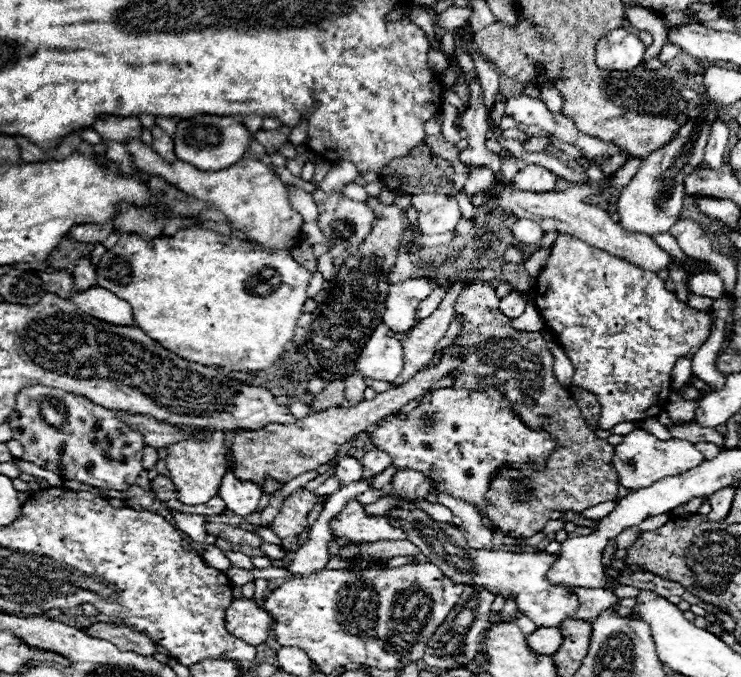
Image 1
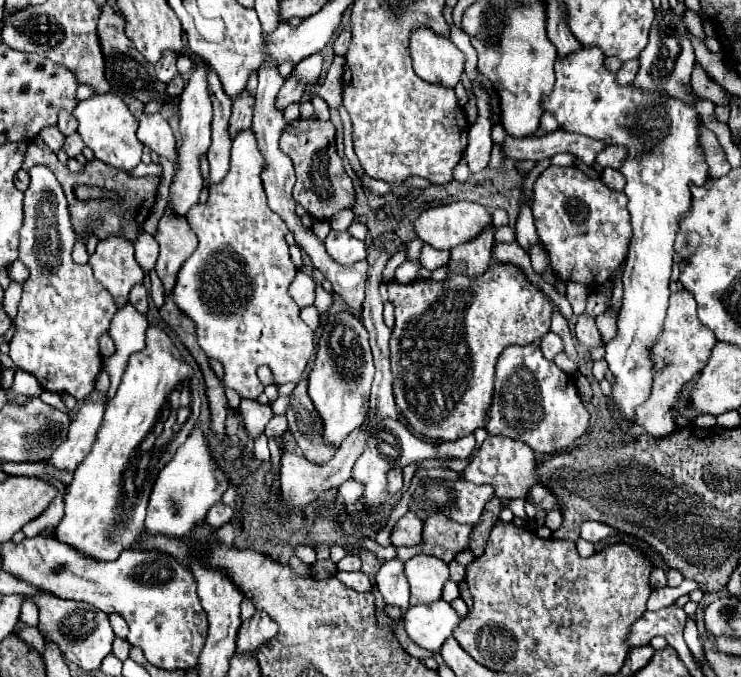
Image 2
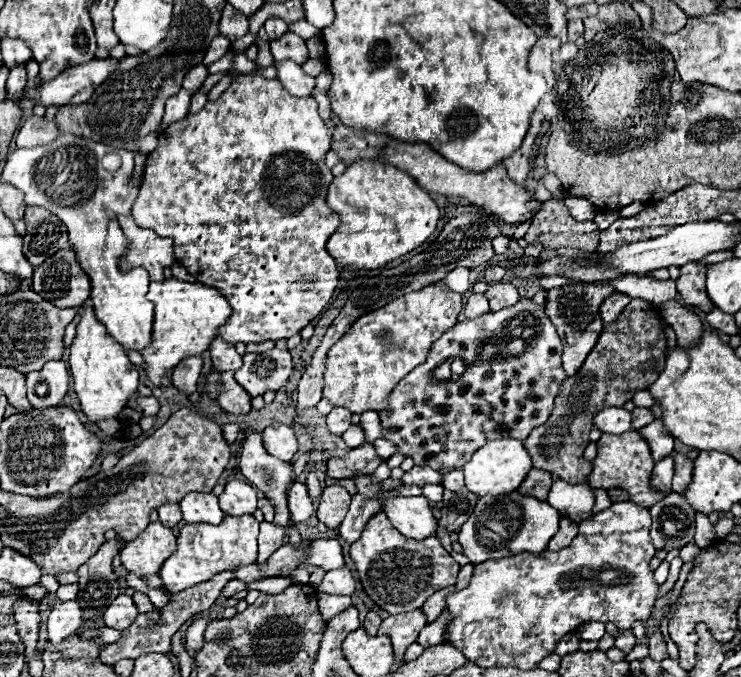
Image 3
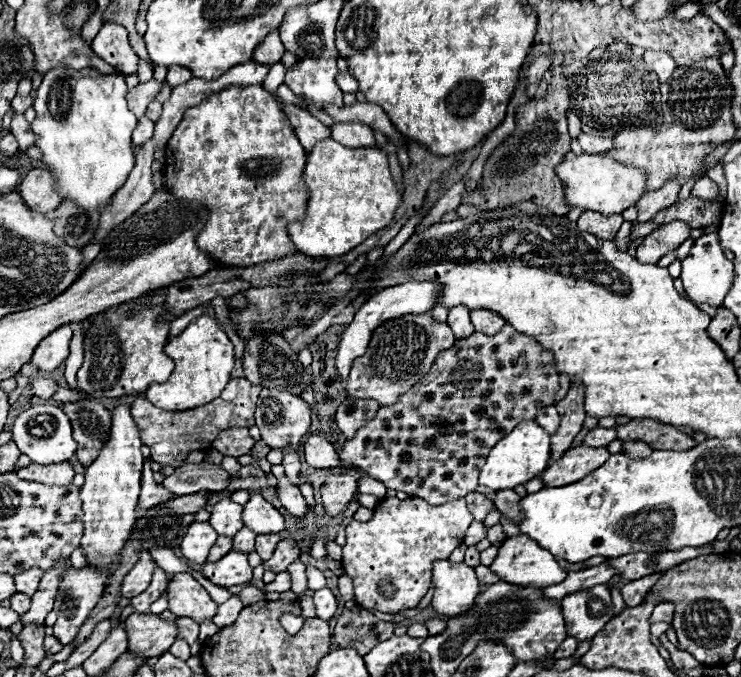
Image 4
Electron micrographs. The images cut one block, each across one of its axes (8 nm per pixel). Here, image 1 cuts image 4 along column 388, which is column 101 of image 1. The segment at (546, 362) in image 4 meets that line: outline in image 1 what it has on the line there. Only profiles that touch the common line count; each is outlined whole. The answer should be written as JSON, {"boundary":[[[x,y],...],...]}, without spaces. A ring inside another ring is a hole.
{"boundary":[[[40,384],[26,386],[16,396],[16,408],[8,416],[8,424],[14,432],[12,438],[24,446],[24,460],[58,474],[62,480],[76,480],[102,490],[128,490],[144,470],[142,450],[146,444],[142,434],[122,422],[116,412],[84,396]],[[48,398],[66,404],[66,422],[60,428],[50,426],[40,414],[40,404]]]}

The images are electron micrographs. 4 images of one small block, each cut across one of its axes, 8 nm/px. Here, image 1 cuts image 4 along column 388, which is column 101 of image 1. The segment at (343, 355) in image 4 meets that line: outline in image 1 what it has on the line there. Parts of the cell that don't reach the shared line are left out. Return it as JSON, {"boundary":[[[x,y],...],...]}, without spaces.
{"boundary":[[[92,286],[88,290],[74,292],[70,300],[76,302],[80,310],[92,314],[94,318],[100,318],[104,322],[114,322],[116,326],[134,326],[130,304],[118,298],[116,294],[112,294],[110,290]]]}

